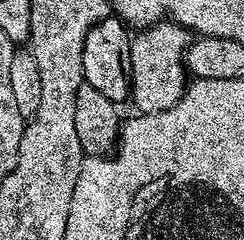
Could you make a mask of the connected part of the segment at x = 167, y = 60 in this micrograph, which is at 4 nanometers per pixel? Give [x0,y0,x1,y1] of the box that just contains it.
[130,21,192,115]

